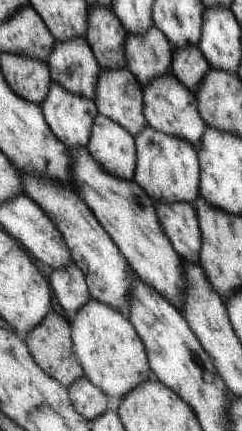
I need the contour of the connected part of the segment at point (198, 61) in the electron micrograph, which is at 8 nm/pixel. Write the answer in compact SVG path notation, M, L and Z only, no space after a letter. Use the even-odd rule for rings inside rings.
M182 46L174 49L172 74L176 76L194 94L200 82L207 76L211 64L204 57L199 46Z

